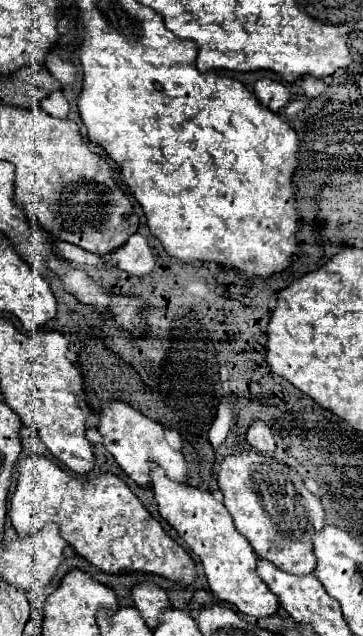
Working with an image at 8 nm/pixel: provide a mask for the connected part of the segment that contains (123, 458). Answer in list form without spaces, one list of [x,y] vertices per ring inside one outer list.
[[[109,402],[103,406],[101,414],[99,414],[99,424],[97,430],[103,436],[103,446],[115,456],[115,462],[121,466],[121,470],[135,480],[137,486],[141,488],[151,488],[151,466],[157,464],[165,470],[165,474],[171,480],[179,480],[183,484],[189,484],[189,468],[187,462],[183,458],[183,454],[171,450],[171,446],[165,440],[165,428],[153,420],[149,420],[147,416],[143,416],[141,412],[137,412],[135,408],[123,404],[123,402]]]

